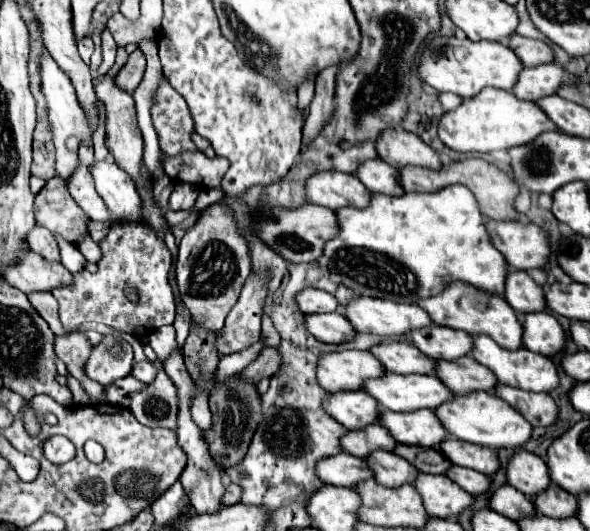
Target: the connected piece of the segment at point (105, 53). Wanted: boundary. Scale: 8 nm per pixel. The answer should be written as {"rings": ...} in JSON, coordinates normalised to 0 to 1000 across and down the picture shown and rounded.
{"rings":[[[176,58],[176,66],[173,66],[173,122],[159,134],[159,149],[169,149],[169,145],[176,145],[180,141],[180,134],[193,122],[193,111],[197,111],[197,92],[200,92],[200,85],[197,85],[197,77],[190,73],[190,66],[183,62],[183,58]]]}

